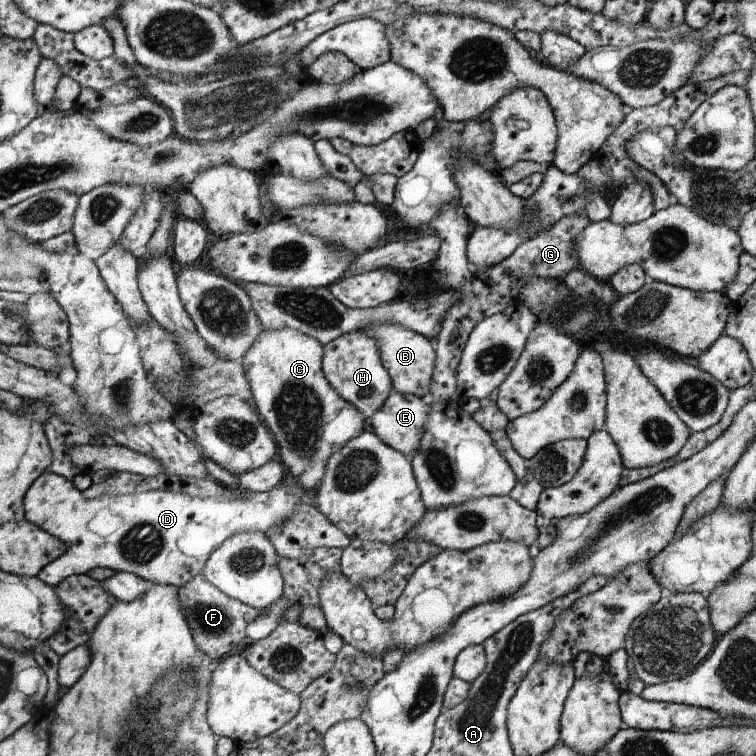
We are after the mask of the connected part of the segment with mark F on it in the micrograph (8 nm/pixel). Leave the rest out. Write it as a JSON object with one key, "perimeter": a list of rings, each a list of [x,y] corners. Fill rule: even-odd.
{"perimeter":[[[204,574],[197,575],[185,586],[179,587],[181,604],[187,614],[189,626],[199,648],[215,662],[223,656],[227,656],[244,642],[248,636],[249,624],[255,622],[263,609],[253,608],[240,600],[225,594],[220,588],[211,584]]]}

